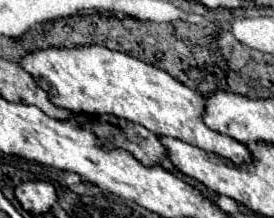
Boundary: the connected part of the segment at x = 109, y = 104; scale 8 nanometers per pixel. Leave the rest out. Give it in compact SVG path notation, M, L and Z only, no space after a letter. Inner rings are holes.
M72 46L72 48L44 48L26 54L20 66L32 74L42 90L50 96L50 102L58 108L88 112L88 114L114 114L130 122L142 124L154 134L178 138L194 144L206 152L222 158L242 162L248 160L248 148L220 132L210 130L202 122L204 98L190 92L184 84L174 80L168 72L146 64L130 54L114 52L106 46Z

